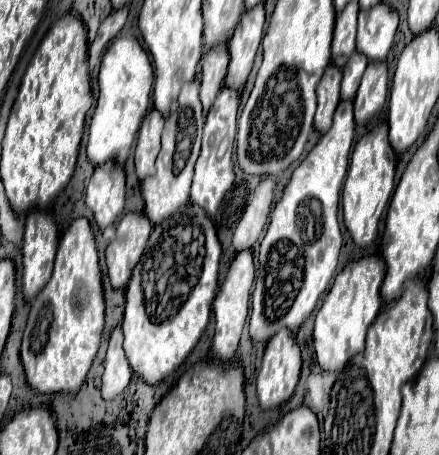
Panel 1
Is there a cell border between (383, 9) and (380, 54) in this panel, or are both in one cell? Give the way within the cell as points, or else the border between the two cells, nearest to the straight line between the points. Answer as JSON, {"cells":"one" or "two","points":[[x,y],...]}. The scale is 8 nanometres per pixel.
{"cells":"one","points":[[386,29]]}

